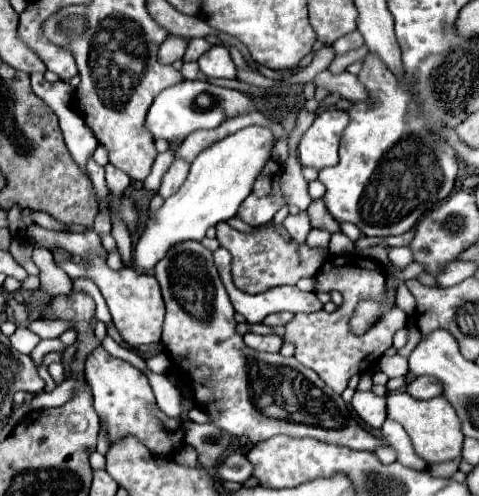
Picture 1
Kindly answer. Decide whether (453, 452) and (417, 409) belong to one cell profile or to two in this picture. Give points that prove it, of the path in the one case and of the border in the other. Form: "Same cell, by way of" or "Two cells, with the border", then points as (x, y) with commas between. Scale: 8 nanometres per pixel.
Same cell, by way of (452, 441), (443, 427), (416, 416)

